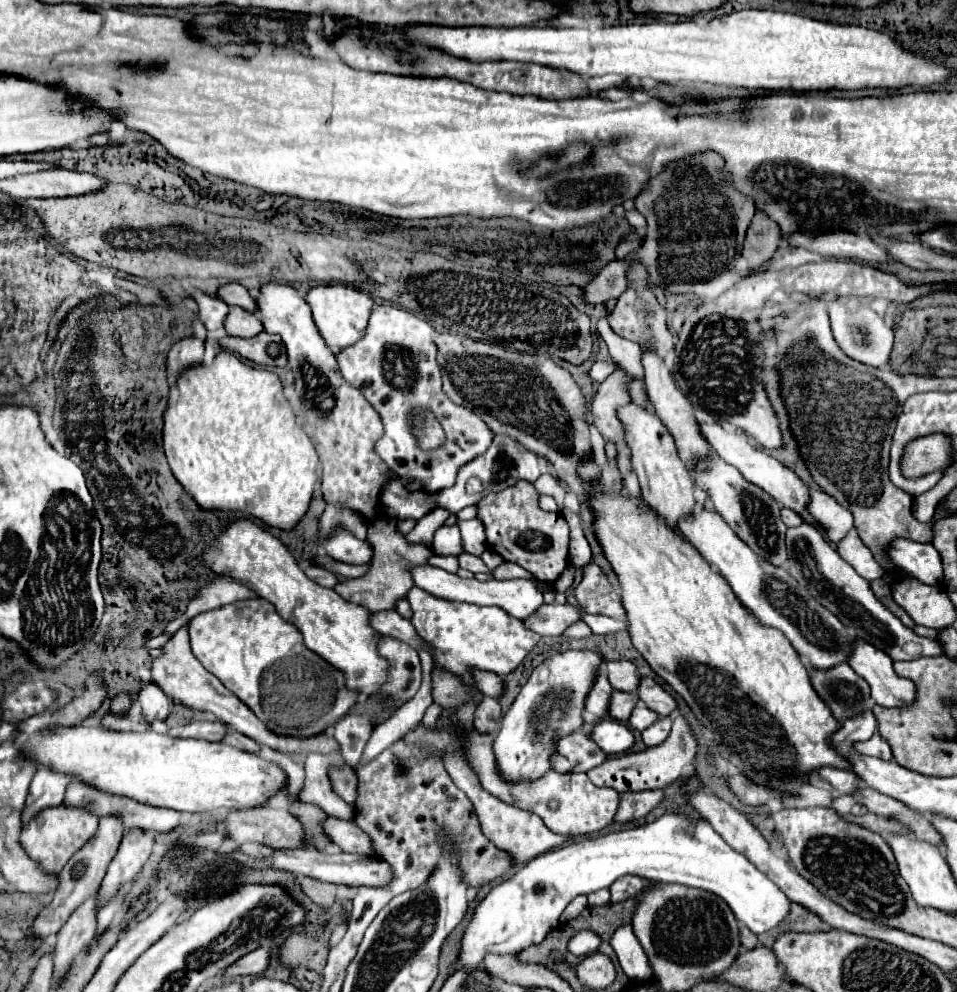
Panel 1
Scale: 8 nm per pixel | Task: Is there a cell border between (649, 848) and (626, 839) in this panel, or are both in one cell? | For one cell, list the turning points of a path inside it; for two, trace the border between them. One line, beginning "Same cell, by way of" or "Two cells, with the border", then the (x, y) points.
Same cell, by way of (637, 847)

